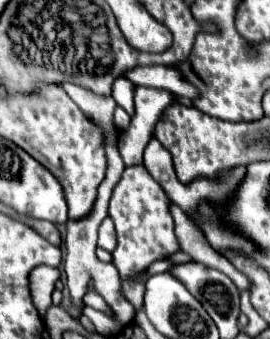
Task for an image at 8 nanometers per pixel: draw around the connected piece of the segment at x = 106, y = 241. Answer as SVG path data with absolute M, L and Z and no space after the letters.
M106 216L98 228L98 246L112 252L116 248L116 236L114 236L114 224L110 216Z

